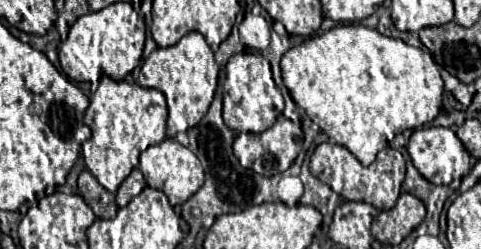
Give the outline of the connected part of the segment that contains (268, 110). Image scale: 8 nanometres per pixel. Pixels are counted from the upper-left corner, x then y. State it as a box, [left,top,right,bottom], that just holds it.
[223,52,284,132]

